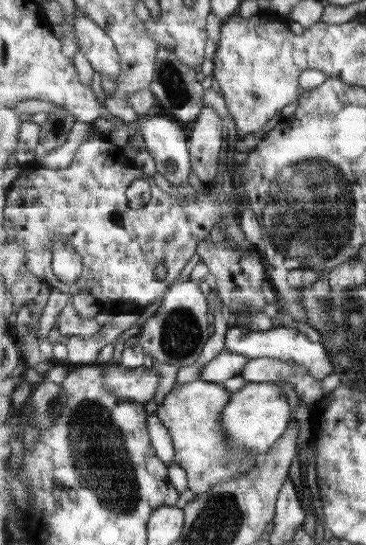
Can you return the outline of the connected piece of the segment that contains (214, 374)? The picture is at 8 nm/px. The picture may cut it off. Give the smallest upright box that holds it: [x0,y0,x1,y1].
[201,349,251,383]

